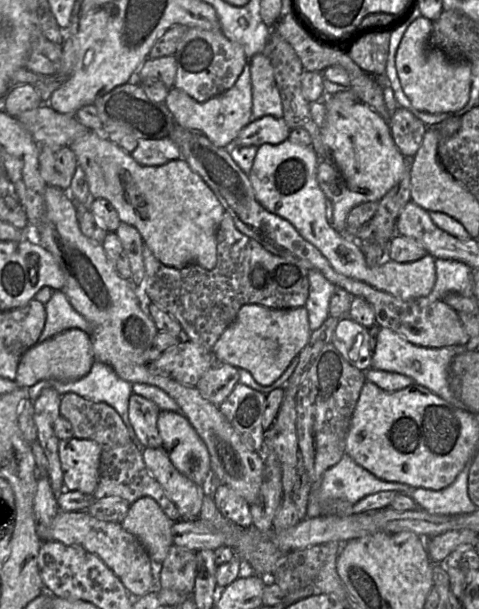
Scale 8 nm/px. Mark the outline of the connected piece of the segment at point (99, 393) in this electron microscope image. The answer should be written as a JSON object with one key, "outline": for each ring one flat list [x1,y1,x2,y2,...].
{"outline":[[94,362,90,372,83,378,74,381,41,380,27,388,28,398,33,402,40,392,53,387,60,395,75,393,95,402,103,402,116,410,123,420,131,440,142,453,145,447,139,441,128,418,128,404,133,394,132,384,120,378,108,365]]}

